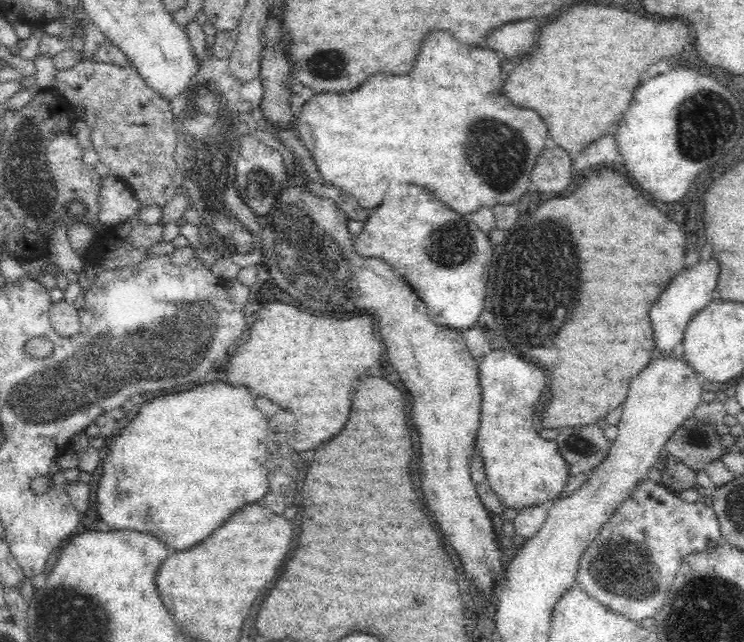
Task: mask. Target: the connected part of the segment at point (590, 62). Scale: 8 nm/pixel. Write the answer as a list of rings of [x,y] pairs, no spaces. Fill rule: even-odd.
[[[594,4],[570,6],[552,24],[542,28],[530,56],[524,56],[524,60],[510,72],[508,78],[504,79],[506,80],[504,94],[515,105],[536,110],[548,124],[550,138],[561,149],[574,155],[574,152],[579,153],[590,142],[604,136],[610,130],[610,124],[622,120],[632,100],[632,94],[640,82],[640,74],[646,72],[654,62],[662,60],[664,56],[682,52],[688,40],[690,30],[680,20],[656,22],[652,18],[642,18],[638,14],[614,6],[594,6]]]

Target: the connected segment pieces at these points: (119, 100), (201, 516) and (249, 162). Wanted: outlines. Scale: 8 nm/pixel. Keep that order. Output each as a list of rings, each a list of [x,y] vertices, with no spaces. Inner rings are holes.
[[[82,60],[72,68],[57,70],[55,80],[56,90],[65,100],[76,109],[79,106],[86,109],[81,120],[90,129],[92,150],[98,154],[99,162],[109,168],[109,175],[116,176],[127,184],[142,207],[163,207],[179,192],[178,188],[183,185],[184,178],[174,159],[177,135],[170,101],[150,88],[133,66],[122,68],[115,64]]]
[[[214,382],[214,384],[204,384],[204,386],[196,386],[192,390],[186,392],[178,392],[178,394],[166,394],[160,398],[154,398],[146,404],[141,403],[139,411],[131,418],[126,426],[119,427],[107,441],[108,453],[102,462],[102,476],[98,482],[97,503],[98,516],[102,518],[102,522],[106,522],[112,530],[138,530],[138,532],[148,532],[154,534],[160,542],[164,542],[167,547],[174,550],[188,550],[192,546],[196,546],[198,542],[202,542],[204,538],[208,538],[218,526],[222,526],[238,508],[242,508],[244,504],[252,504],[258,502],[266,492],[269,491],[268,486],[268,469],[264,468],[264,456],[266,452],[266,438],[268,438],[268,422],[266,418],[260,414],[260,410],[254,406],[254,398],[250,396],[248,388],[234,388],[230,384],[224,382]]]
[[[260,106],[254,107],[252,112],[239,114],[238,130],[241,133],[239,157],[237,158],[235,189],[238,196],[250,207],[257,216],[267,215],[276,202],[278,193],[283,189],[285,182],[290,179],[288,168],[284,166],[282,155],[276,149],[260,142],[256,136],[256,127],[264,114]]]

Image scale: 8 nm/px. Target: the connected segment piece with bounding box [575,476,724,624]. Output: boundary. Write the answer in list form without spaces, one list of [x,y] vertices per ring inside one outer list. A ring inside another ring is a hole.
[[[646,476],[616,508],[612,518],[600,528],[600,534],[586,546],[584,554],[579,558],[576,586],[611,612],[640,624],[642,620],[656,616],[666,602],[666,594],[685,556],[692,552],[708,552],[712,546],[722,544],[724,540],[718,517],[707,500],[699,499],[688,503],[671,492],[660,479]]]

